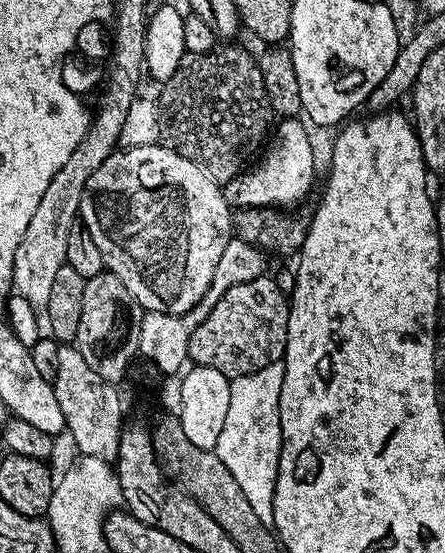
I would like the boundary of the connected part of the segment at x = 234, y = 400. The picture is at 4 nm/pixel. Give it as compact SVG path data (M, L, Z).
M277 360L272 366L264 366L264 370L231 379L224 430L220 430L220 438L213 449L236 478L237 485L253 507L253 513L269 526L274 523L274 495L282 449L280 390L284 386L285 369L285 363Z

